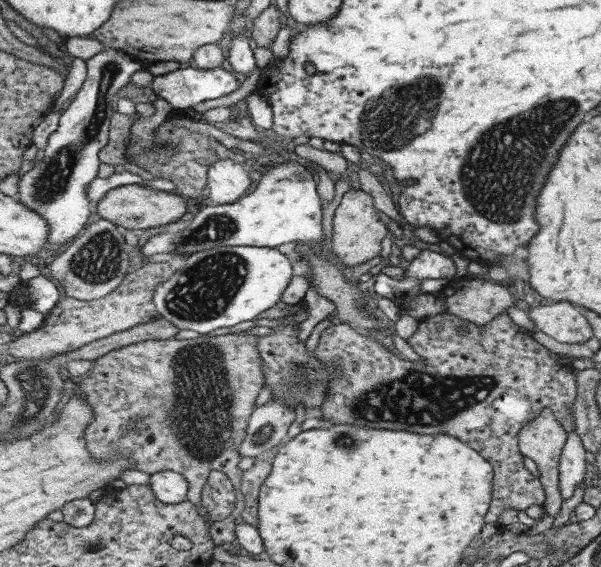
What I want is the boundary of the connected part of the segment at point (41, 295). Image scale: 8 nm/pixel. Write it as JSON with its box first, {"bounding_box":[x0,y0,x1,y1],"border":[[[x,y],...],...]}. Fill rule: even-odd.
{"bounding_box":[20,275,60,314],"border":[[[38,275],[33,279],[21,282],[30,290],[30,305],[20,308],[24,310],[34,310],[42,314],[48,314],[60,303],[60,289],[57,289],[57,281],[48,279],[46,275]]]}

